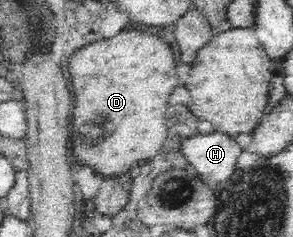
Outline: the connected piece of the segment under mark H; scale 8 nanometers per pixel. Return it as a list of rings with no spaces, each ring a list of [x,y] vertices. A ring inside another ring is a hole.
[[[214,131],[185,137],[180,151],[205,182],[226,183],[236,171],[243,150],[231,135]]]

